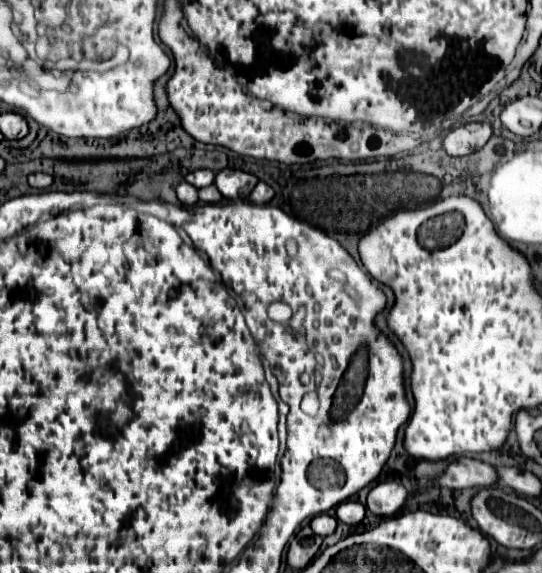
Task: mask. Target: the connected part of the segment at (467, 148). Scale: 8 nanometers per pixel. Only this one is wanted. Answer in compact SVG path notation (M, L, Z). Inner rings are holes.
M466 123L450 129L442 139L442 149L448 155L470 155L486 145L492 135L492 127L488 123ZM488 133L488 135L486 135Z

